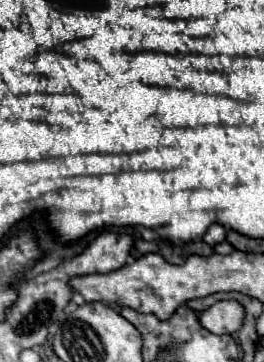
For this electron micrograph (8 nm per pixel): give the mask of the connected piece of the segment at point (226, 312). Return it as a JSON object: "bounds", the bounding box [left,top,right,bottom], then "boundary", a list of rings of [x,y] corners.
{"bounds":[201,300,245,334],"boundary":[[[223,300],[201,314],[201,326],[213,334],[233,334],[241,328],[245,310],[237,300]]]}

